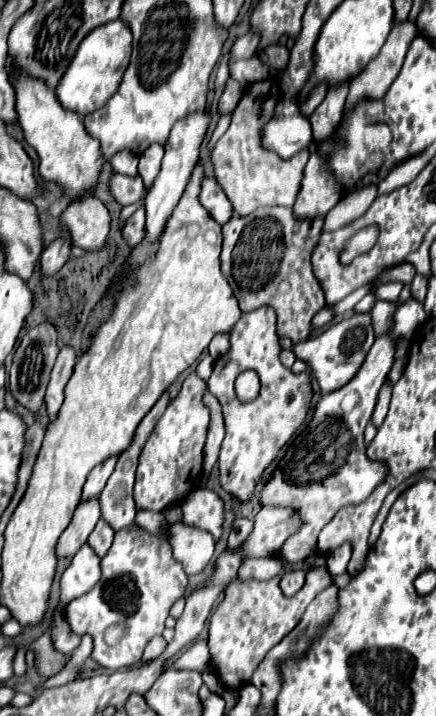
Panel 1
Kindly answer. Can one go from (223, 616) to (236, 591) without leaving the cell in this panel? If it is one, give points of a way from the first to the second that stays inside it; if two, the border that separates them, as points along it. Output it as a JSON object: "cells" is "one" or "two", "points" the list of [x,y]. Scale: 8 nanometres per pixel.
{"cells":"one","points":[[230,604]]}

